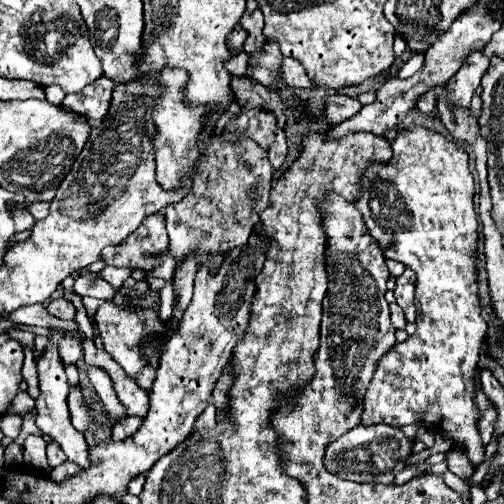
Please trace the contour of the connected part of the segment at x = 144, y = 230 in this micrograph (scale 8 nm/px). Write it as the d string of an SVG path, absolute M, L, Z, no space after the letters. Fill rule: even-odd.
M164 214L148 216L120 246L110 246L102 250L102 258L110 266L132 266L150 272L158 264L158 256L168 248ZM150 252L156 258L146 260L144 254Z

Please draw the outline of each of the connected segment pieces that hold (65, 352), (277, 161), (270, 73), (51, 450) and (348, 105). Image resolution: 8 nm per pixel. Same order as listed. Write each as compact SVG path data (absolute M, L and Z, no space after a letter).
M72 332L72 336L64 338L62 344L58 344L58 350L62 352L62 362L72 364L78 362L82 356L82 340L78 338L78 332Z
M276 130L276 140L274 140L274 144L270 146L270 150L268 150L268 160L270 160L270 164L272 164L274 170L278 170L278 168L282 166L286 154L288 154L286 136L284 136L282 130Z
M266 42L266 52L262 52L262 56L250 58L248 76L266 88L272 88L280 80L282 60L284 60L284 56L282 56L278 44Z
M48 442L48 462L50 462L50 466L54 468L54 466L58 466L58 464L62 464L66 460L66 454L64 454L64 450L62 450L62 446L58 444L58 442Z
M336 94L336 96L330 96L326 100L326 112L324 114L326 114L328 122L332 126L336 126L336 124L352 118L354 114L358 114L360 108L362 108L362 104L358 100L350 98L346 94Z

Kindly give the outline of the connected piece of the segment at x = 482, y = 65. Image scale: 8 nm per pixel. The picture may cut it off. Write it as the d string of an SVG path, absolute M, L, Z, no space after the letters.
M474 52L474 56L468 56L462 64L462 68L446 82L446 100L454 106L454 108L462 108L466 110L470 106L470 100L476 92L476 88L480 86L480 80L484 76L484 72L488 70L488 62L486 56L482 56L482 52Z

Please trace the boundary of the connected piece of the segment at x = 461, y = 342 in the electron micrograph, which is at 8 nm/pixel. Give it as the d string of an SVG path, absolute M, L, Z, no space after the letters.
M412 126L408 130L402 130L398 132L396 140L392 142L392 160L388 164L382 164L382 166L370 166L366 168L364 172L364 178L362 178L362 194L360 194L360 200L356 202L356 208L360 210L360 214L364 216L364 224L366 228L370 230L370 234L378 240L380 248L384 250L384 256L386 258L394 258L394 260L400 260L404 266L412 268L416 272L416 308L418 308L418 320L416 320L416 334L412 334L406 342L402 344L396 344L390 352L386 352L378 364L376 364L376 372L374 372L374 378L372 382L368 384L368 390L366 390L366 396L364 396L364 410L362 410L362 420L360 424L362 426L374 426L374 424L390 424L390 426L396 426L396 428L402 428L406 424L420 424L424 422L426 426L430 428L436 428L438 432L446 432L456 446L464 446L464 452L468 456L468 460L472 462L474 468L478 468L482 462L484 462L484 444L482 444L482 436L480 436L480 426L478 426L478 420L480 420L480 410L476 406L476 400L474 400L474 394L476 394L476 376L478 376L478 360L480 360L480 354L484 350L484 342L486 342L486 330L488 330L488 324L486 320L482 318L482 302L480 302L480 296L478 296L478 216L476 216L476 210L474 210L474 178L472 178L472 172L468 168L468 154L462 146L456 146L454 142L446 140L442 134L438 132L432 132L432 130L426 130L426 128L420 128L420 126Z

